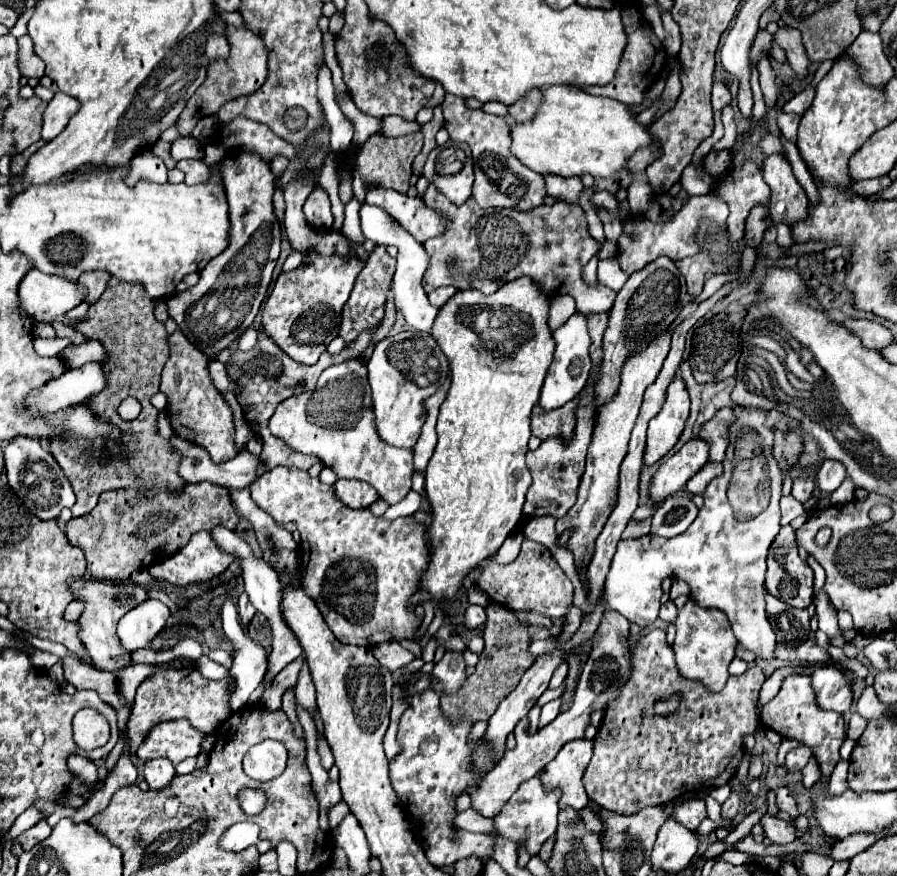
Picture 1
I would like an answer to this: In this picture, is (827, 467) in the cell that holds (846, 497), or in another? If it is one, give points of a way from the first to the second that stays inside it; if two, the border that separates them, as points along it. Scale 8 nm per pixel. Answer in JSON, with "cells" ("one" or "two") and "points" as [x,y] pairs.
{"cells":"two","points":[[830,495],[838,487],[840,487],[840,485],[842,485],[842,483],[844,483],[844,481],[847,478]]}

